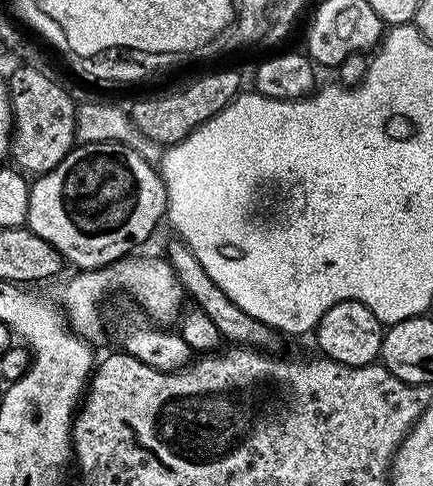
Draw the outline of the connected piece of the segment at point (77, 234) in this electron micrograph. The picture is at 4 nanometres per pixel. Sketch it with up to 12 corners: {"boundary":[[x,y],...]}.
{"boundary":[[77,143],[30,184],[27,227],[76,270],[165,219],[157,165]]}

